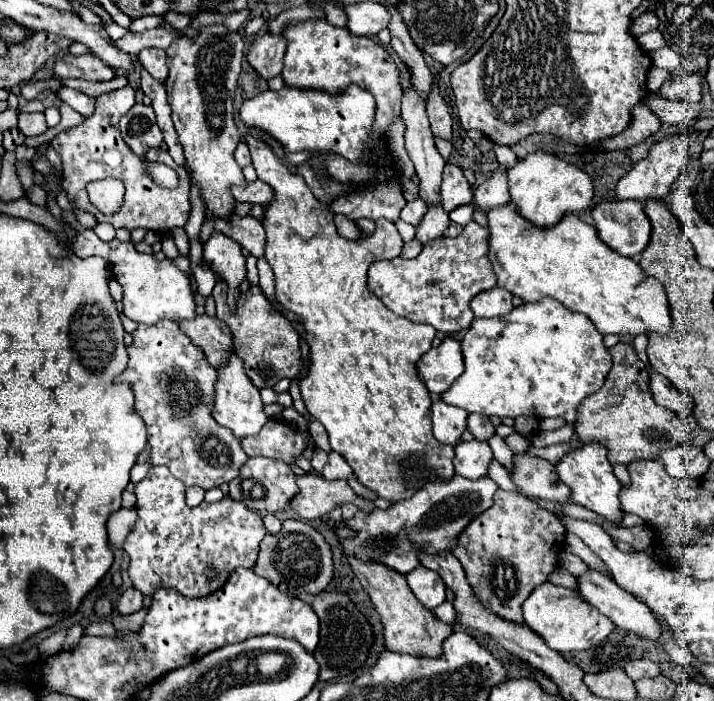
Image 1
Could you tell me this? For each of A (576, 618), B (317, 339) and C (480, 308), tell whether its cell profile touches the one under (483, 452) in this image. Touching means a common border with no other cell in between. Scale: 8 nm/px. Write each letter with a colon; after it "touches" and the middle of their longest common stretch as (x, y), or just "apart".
A: apart
B: touches (452, 461)
C: apart

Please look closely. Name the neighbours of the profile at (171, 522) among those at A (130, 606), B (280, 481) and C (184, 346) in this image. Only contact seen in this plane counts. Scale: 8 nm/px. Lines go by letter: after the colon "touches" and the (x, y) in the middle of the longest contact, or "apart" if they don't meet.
A: touches (138, 591)
B: touches (246, 505)
C: touches (171, 473)

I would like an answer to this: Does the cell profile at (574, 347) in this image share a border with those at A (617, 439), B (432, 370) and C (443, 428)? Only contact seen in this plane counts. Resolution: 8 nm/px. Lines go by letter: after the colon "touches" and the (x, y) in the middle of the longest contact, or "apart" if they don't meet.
A: touches (600, 387)
B: touches (459, 374)
C: touches (452, 405)

